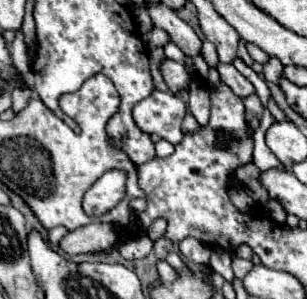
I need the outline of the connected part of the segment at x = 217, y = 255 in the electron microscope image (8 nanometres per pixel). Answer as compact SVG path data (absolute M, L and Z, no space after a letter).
M214 248L212 256L210 256L210 266L212 266L214 272L222 274L228 282L234 282L234 274L232 274L232 268L230 268L230 258L232 258L232 254L228 250Z

